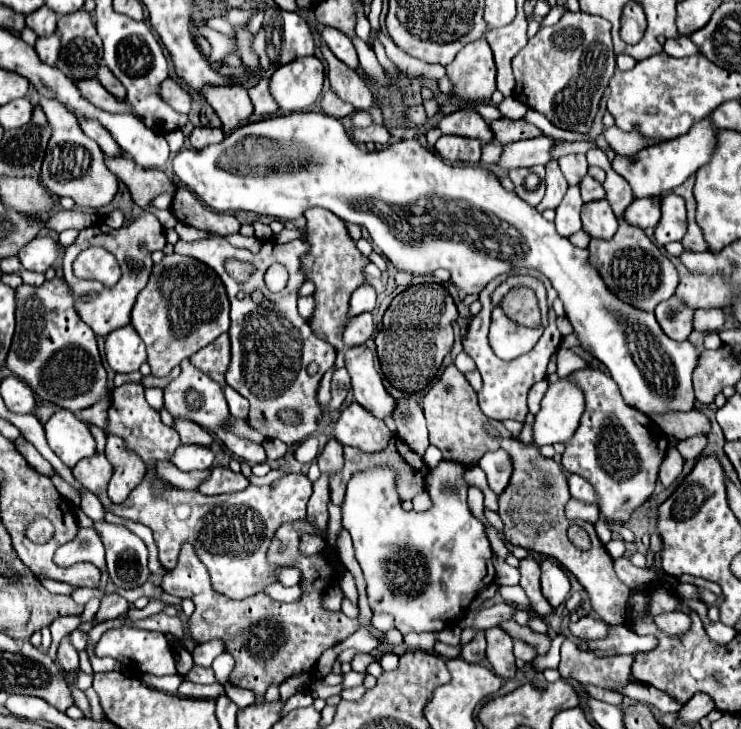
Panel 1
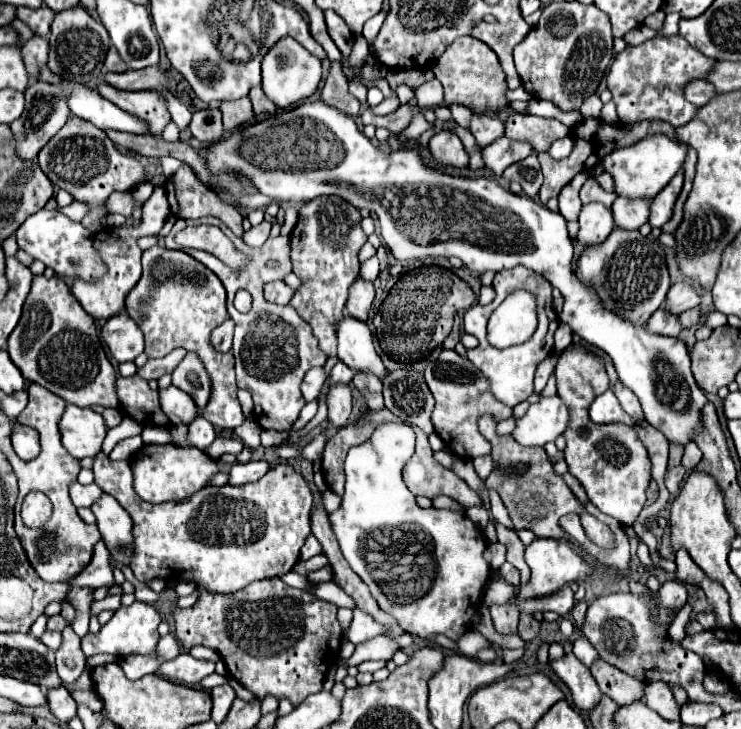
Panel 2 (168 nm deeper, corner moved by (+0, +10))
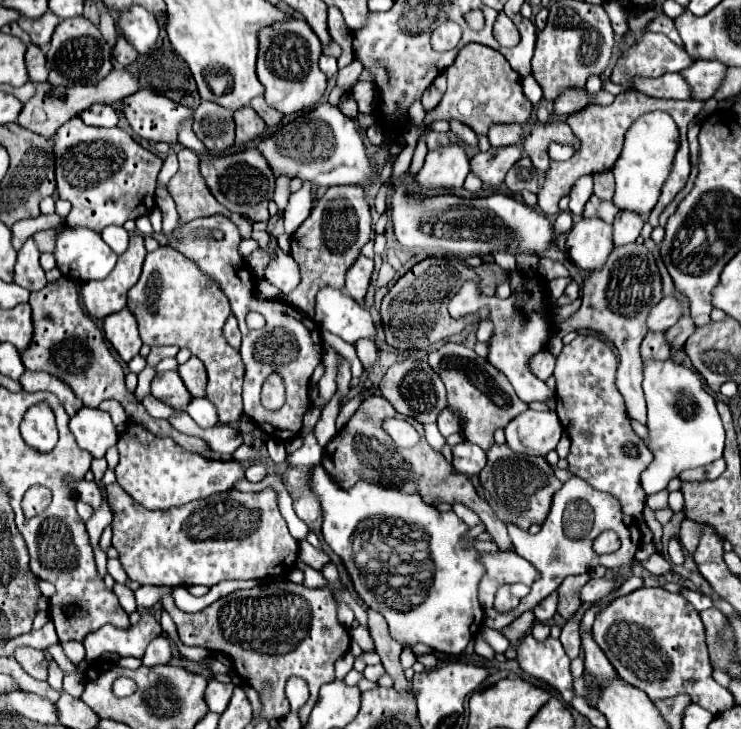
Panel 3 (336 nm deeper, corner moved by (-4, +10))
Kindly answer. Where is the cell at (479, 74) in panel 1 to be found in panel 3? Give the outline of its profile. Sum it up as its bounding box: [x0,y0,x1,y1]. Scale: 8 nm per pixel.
[425,44,533,136]

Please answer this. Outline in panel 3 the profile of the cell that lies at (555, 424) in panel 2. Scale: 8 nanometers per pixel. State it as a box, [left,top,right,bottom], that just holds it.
[505,410,563,456]

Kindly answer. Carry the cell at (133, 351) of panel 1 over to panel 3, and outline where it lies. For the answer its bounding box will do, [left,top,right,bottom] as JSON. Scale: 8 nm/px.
[103,308,143,362]

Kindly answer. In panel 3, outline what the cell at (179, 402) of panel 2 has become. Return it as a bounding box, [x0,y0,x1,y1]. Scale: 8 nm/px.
[151,370,191,408]

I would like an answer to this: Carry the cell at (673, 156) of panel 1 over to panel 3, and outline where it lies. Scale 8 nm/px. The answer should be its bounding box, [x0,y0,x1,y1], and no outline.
[613,110,679,220]

